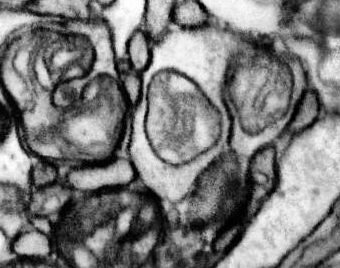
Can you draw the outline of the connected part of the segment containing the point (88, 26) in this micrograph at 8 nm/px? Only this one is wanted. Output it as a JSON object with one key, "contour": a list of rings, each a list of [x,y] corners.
{"contour":[[[91,17],[89,21],[79,21],[79,19],[69,19],[65,23],[55,25],[53,31],[59,33],[75,33],[75,35],[83,35],[91,41],[95,53],[97,53],[97,69],[101,67],[105,73],[109,73],[109,77],[119,79],[119,73],[115,69],[115,55],[113,55],[113,45],[111,45],[111,31],[109,27],[103,23],[103,19]]]}

